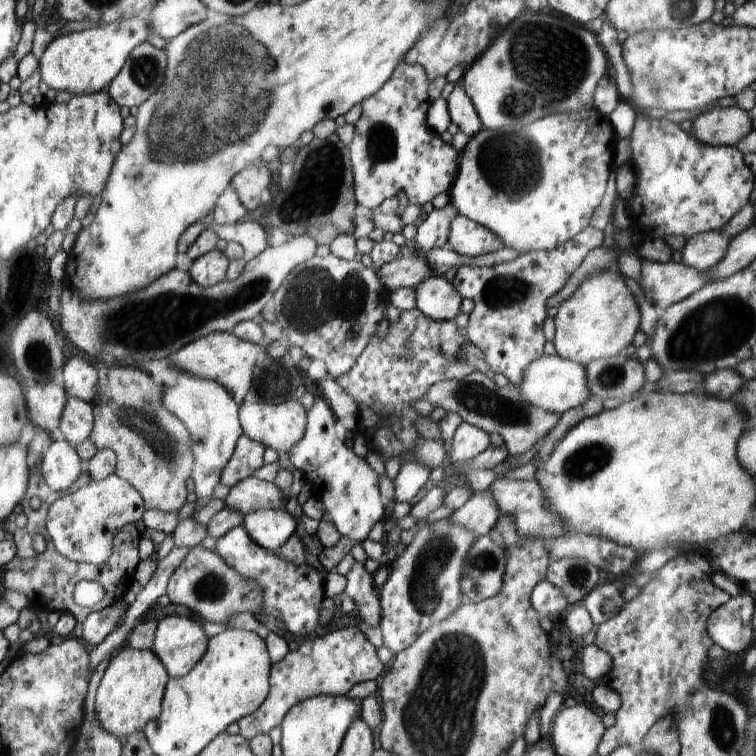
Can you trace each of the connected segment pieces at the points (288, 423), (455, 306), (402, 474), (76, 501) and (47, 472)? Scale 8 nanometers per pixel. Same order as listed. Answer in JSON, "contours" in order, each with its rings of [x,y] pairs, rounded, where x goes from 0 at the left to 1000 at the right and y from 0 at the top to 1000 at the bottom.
{"contours":[[[[393,528],[356,536],[349,533],[329,533],[323,530],[317,537],[317,558],[321,565],[321,575],[335,583],[347,586],[351,591],[365,598],[381,598],[392,585],[399,582],[405,569],[405,546],[394,534]]],[[[569,364],[549,381],[550,407],[578,425],[601,425],[608,414],[611,393],[586,364]]],[[[548,608],[534,610],[520,636],[521,665],[537,664],[537,661],[548,659],[556,651],[556,646],[569,636],[570,623],[567,616]]],[[[151,624],[138,635],[120,636],[116,643],[74,660],[62,680],[62,702],[82,735],[102,745],[130,749],[147,737],[153,704],[188,687],[192,675],[184,648]]],[[[75,577],[66,594],[57,601],[53,622],[61,640],[70,649],[82,651],[103,635],[111,615],[99,591]]]]}

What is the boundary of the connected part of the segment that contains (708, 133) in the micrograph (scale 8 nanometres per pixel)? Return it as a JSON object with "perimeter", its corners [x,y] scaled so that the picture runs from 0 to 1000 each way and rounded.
{"perimeter":[[[979,142],[931,146],[915,164],[915,180],[933,192],[974,193],[993,175],[993,155]]]}

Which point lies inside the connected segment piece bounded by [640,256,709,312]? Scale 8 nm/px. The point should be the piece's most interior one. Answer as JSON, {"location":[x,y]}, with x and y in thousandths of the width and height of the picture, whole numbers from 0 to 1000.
{"location":[880,376]}

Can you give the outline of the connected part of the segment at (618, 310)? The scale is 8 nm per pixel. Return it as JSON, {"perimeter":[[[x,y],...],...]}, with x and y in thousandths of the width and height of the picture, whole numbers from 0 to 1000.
{"perimeter":[[[812,353],[772,370],[769,378],[738,405],[733,419],[731,454],[738,471],[775,484],[780,478],[820,470],[847,431],[847,410],[828,377],[828,368]]]}

